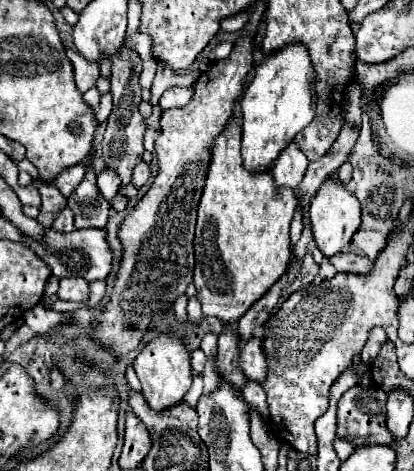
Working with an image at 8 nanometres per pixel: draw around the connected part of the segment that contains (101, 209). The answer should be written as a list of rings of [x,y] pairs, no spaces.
[[[90,166],[80,186],[68,198],[68,206],[74,212],[76,228],[104,228],[106,226],[110,204],[100,196],[96,188],[96,176]]]

